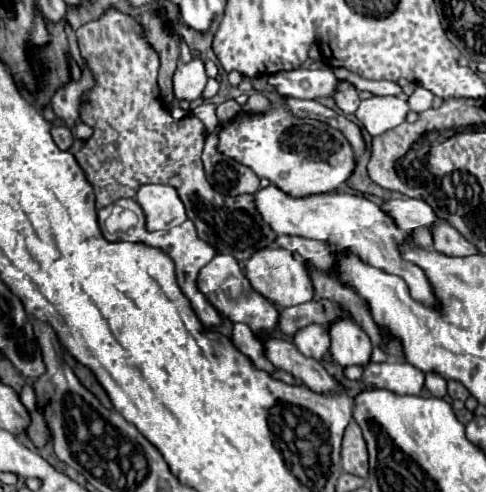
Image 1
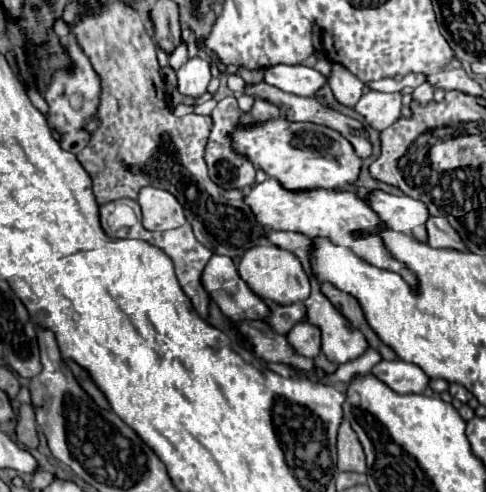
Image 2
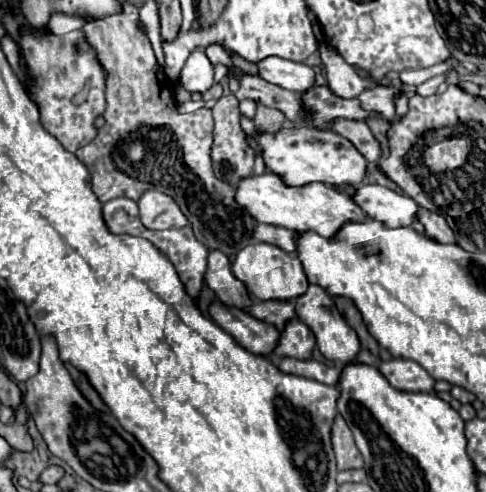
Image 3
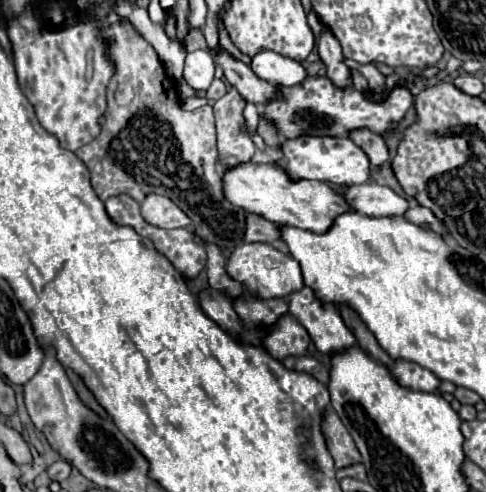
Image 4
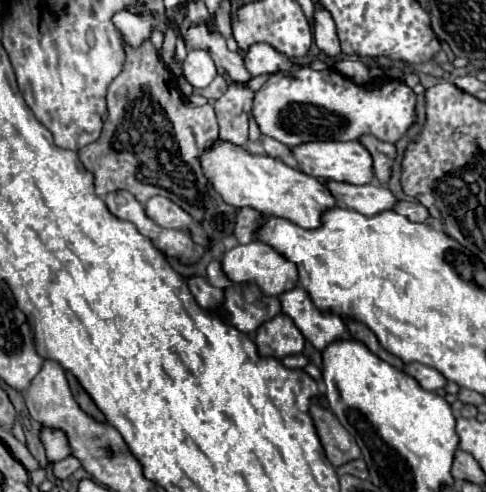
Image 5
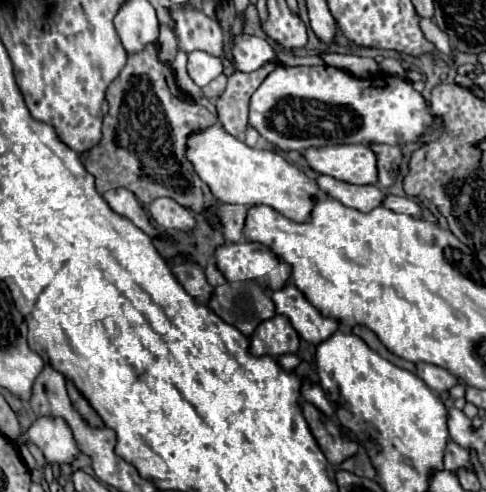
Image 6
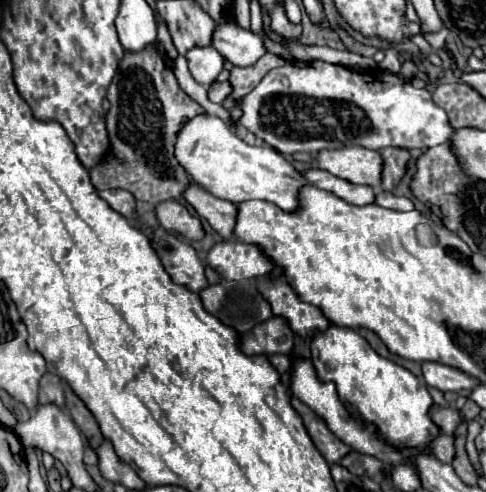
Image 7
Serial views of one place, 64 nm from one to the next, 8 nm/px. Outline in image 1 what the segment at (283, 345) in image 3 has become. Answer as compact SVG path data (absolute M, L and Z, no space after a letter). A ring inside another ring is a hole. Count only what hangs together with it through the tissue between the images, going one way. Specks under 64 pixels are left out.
M308 324L294 334L294 346L310 358L320 360L328 352L328 328L322 324Z

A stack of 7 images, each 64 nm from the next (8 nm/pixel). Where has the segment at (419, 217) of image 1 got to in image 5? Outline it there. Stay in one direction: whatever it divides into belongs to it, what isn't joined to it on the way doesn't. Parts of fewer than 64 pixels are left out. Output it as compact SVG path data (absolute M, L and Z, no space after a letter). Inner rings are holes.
M330 180L326 184L326 188L336 198L338 206L352 208L364 216L372 216L382 210L392 210L392 204L396 202L392 192L376 182L364 184L364 186L354 186L354 184Z

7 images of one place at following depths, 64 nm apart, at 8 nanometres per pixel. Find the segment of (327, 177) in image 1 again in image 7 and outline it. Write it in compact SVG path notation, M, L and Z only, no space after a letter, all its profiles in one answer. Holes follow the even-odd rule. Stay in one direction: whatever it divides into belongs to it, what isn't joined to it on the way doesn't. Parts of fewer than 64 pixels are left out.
M352 146L340 150L324 150L316 156L320 168L340 176L352 184L366 184L380 190L382 184L382 156L376 150Z

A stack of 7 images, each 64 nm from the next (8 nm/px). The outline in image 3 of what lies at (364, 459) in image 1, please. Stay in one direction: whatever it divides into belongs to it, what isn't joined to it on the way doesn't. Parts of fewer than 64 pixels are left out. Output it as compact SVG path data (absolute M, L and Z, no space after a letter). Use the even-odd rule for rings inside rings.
M336 416L332 424L332 448L336 454L338 470L352 470L364 466L360 450L356 448L352 440L352 432L348 432L348 426L344 424L342 416Z

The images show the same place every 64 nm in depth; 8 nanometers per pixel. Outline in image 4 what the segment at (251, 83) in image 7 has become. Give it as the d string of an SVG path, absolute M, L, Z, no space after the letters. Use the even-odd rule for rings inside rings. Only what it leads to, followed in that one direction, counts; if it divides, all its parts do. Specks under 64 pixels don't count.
M230 88L226 96L214 102L220 172L224 172L224 164L236 164L236 160L252 160L254 156L254 142L246 130L246 120L242 114L244 106L246 100L234 88Z

